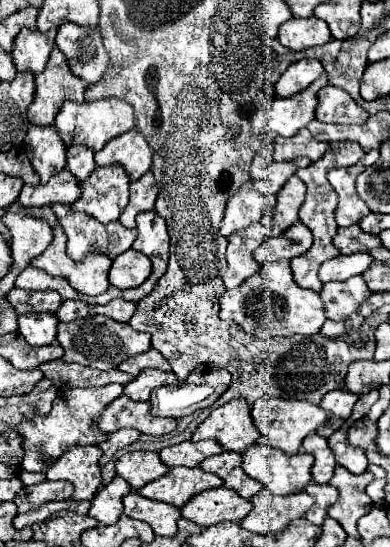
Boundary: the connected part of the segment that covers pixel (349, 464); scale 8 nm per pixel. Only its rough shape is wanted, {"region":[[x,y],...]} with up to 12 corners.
{"region":[[351,420],[329,436],[337,464],[353,474],[367,470],[365,452],[345,442]]}

